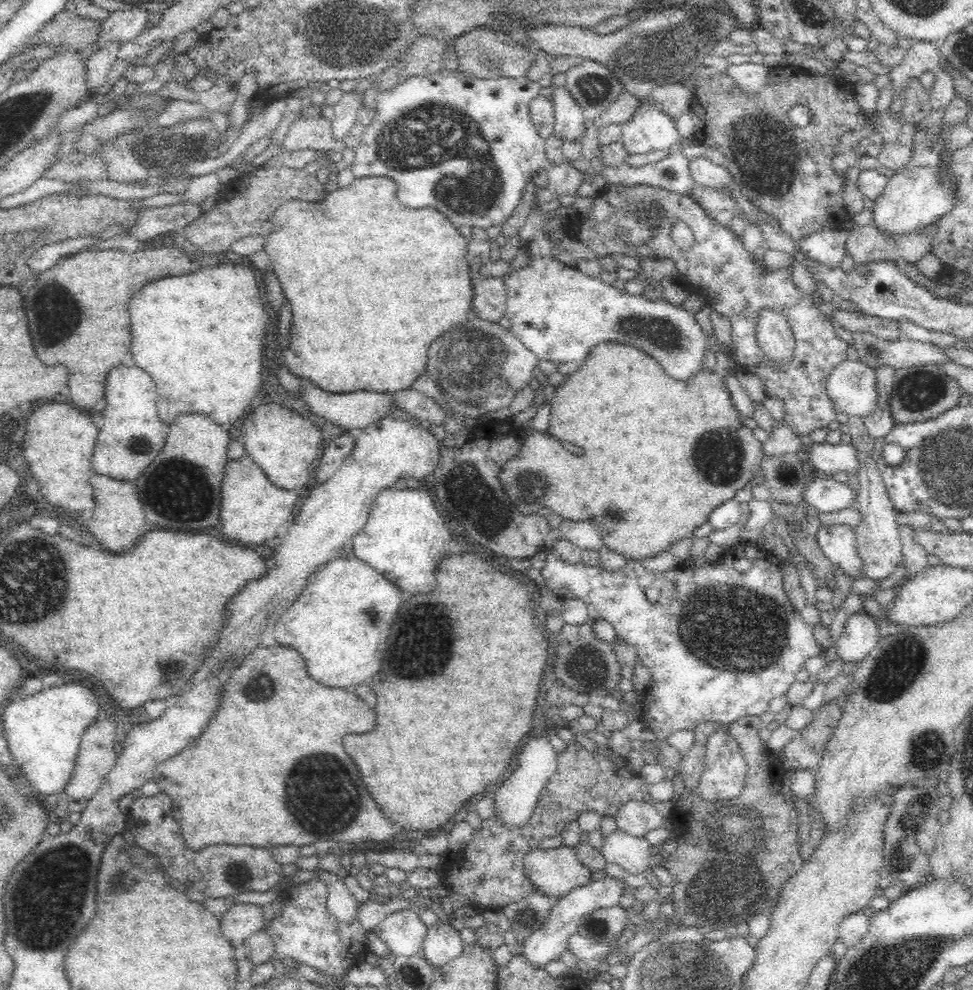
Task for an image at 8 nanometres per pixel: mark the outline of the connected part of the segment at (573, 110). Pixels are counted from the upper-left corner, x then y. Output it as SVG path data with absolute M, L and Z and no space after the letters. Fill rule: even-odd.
M565 86L549 88L546 94L552 101L554 111L553 132L562 137L562 140L572 141L582 138L586 130L585 116L582 107L578 105L572 94Z

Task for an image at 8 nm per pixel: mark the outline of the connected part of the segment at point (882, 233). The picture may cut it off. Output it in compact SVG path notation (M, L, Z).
M938 219L905 233L890 233L890 231L882 229L880 225L876 225L876 223L856 224L848 232L846 253L851 254L856 263L890 261L899 264L916 264L924 254L931 252L936 232L938 232Z

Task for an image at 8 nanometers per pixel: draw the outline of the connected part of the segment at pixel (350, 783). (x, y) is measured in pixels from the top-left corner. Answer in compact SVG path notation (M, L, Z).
M275 645L275 646L273 646L273 647L256 647L256 648L254 648L254 650L252 650L252 652L250 652L250 653L248 653L248 654L246 654L246 656L245 656L245 659L244 659L244 660L242 660L242 662L240 662L240 665L239 665L239 666L238 666L238 668L236 668L236 669L235 669L235 670L234 670L234 671L233 671L233 672L232 672L232 676L231 676L231 678L230 678L230 680L228 680L228 684L226 684L226 686L224 686L224 698L222 698L222 708L220 708L220 710L218 710L218 712L216 712L216 716L214 716L214 718L212 718L212 721L210 721L210 724L208 724L208 726L207 726L207 728L206 728L206 730L204 730L204 734L200 734L200 736L199 736L199 737L198 737L198 738L196 738L196 740L195 740L195 741L194 741L194 742L193 742L193 743L192 743L192 744L190 744L190 746L186 746L186 748L184 748L184 750L181 750L181 751L180 751L180 753L179 753L179 754L178 754L178 755L177 755L177 756L174 756L174 757L173 757L173 758L168 758L168 760L165 760L165 761L164 761L164 762L162 762L162 763L161 763L161 764L158 764L158 766L156 766L156 768L155 768L155 770L154 770L154 774L153 774L153 776L154 776L154 778L153 778L153 781L155 781L155 782L156 782L156 784L157 784L157 785L158 785L158 787L160 787L160 791L161 791L161 792L164 792L164 793L165 793L165 794L168 794L168 795L169 795L169 796L171 796L171 798L172 798L172 799L173 799L173 806L172 806L172 812L173 812L173 816L174 816L174 817L175 817L175 820L176 820L176 821L177 821L177 822L178 822L178 825L179 825L179 826L180 826L180 831L181 831L181 834L182 834L182 835L183 835L183 838L184 838L184 841L185 841L185 843L186 843L186 846L188 846L188 848L190 848L190 849L192 849L192 850L198 850L198 849L199 849L199 848L202 848L202 847L205 847L205 846L210 846L210 845L215 845L215 844L229 844L229 845L234 845L234 846L238 846L238 845L250 845L250 846L255 846L255 847L262 847L262 848L265 848L265 847L267 847L267 846L271 846L271 847L273 847L273 846L274 846L274 845L276 845L276 846L278 846L278 845L282 845L282 846L298 846L298 847L300 847L300 848L301 848L301 847L303 847L303 846L304 846L304 845L307 845L307 844L313 844L313 843L314 843L314 842L316 842L316 841L329 841L329 840L331 840L331 841L337 841L337 842L364 842L364 841L374 841L374 842L382 842L382 841L385 841L385 840L389 840L389 839L390 839L390 838L392 838L392 836L394 836L394 835L395 835L395 834L396 834L396 830L394 830L394 824L393 824L393 823L392 823L392 822L390 822L390 821L388 821L388 818L386 818L386 816L385 816L385 814L384 814L384 813L383 813L383 812L382 812L382 811L381 811L381 810L378 810L378 806L376 806L376 802L374 802L374 800L372 800L372 796L370 796L370 792L368 792L368 788L366 788L366 786L364 786L364 782L362 782L362 776L360 776L360 770L358 770L358 768L356 768L356 764L354 764L354 762L352 762L352 758L350 758L350 756L348 756L348 754L346 754L346 752L344 752L344 746L342 746L342 738L344 738L344 736L346 736L346 734L350 734L350 732L358 732L358 734L362 734L362 732L368 732L368 730L372 730L372 728L376 728L376 712L374 712L374 710L372 710L372 708L370 708L370 706L366 706L366 704L364 704L364 702L362 702L362 700L360 700L360 698L358 698L358 696L356 696L356 694L354 694L354 692L350 692L350 690L356 690L356 689L353 689L353 688L352 688L352 689L349 689L349 688L348 688L348 690L346 690L346 688L332 688L332 686L324 686L324 684L320 684L320 682L318 682L318 681L316 681L316 679L313 679L313 678L312 678L312 677L310 677L310 674L308 674L308 669L307 669L307 666L306 666L306 661L305 661L305 660L304 660L304 657L302 657L302 655L301 655L301 654L300 654L300 653L299 653L299 652L298 652L298 651L297 651L297 650L296 650L296 649L294 649L294 648L292 648L292 647L289 647L289 646L282 646L282 645Z

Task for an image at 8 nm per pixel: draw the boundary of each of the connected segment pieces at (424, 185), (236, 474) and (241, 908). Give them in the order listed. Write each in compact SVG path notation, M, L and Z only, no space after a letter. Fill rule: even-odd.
M444 67L430 71L429 73L408 75L403 81L396 83L390 90L382 90L378 94L378 97L376 97L376 102L373 106L373 117L365 125L358 146L347 156L350 170L352 170L355 178L387 176L394 179L398 183L398 193L396 195L398 195L400 202L404 202L407 207L435 208L446 215L458 228L466 225L484 227L491 232L497 231L501 224L516 210L526 183L532 178L532 174L539 167L542 166L542 168L547 170L549 178L547 188L555 196L564 194L573 195L582 182L582 173L579 172L578 168L575 168L572 164L568 165L567 162L556 164L552 159L546 157L545 138L542 138L538 134L538 130L535 129L529 113L530 101L543 93L544 91L540 84L529 80L526 75L520 77L502 75L498 78L489 79L476 77L476 75L466 75L466 73L460 70L448 70L448 68Z
M249 456L228 462L225 472L220 526L226 530L230 538L259 545L260 542L266 543L266 540L275 537L278 530L287 531L294 518L292 508L302 495L300 491L274 486L264 474L264 470L260 470L260 466L256 466Z
M236 903L219 919L219 929L235 947L235 957L243 955L244 942L254 931L266 928L263 909L254 904Z

